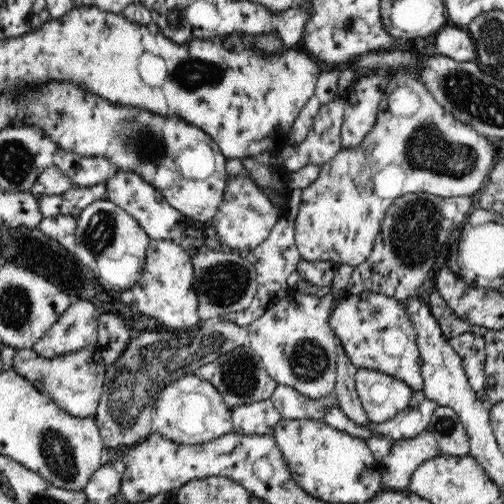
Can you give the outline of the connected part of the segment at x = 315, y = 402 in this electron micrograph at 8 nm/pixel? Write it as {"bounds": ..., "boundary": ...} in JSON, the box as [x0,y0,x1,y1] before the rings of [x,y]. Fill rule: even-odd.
{"bounds":[270,384,338,420],"boundary":[[[276,384],[270,398],[281,417],[291,420],[322,419],[327,409],[338,407],[334,392],[326,398],[310,399],[296,389]]]}

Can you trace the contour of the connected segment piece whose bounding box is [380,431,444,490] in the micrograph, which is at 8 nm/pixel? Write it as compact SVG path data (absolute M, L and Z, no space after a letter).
M423 431L412 439L401 439L391 445L389 456L381 463L382 488L408 490L412 474L427 462L444 456L432 434Z

